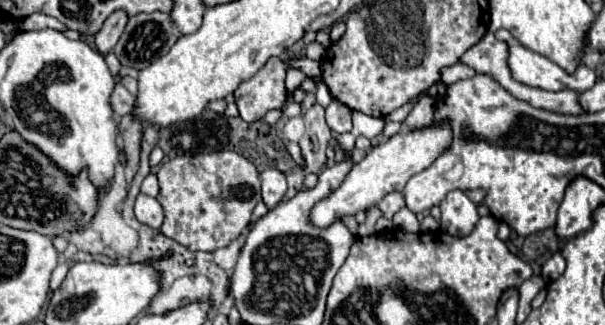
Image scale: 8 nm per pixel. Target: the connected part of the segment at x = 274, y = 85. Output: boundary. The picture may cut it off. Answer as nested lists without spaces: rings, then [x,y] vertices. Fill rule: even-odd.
[[[272,57],[268,59],[268,63],[248,81],[244,81],[236,91],[234,91],[234,97],[236,97],[236,105],[240,109],[240,117],[248,123],[252,121],[258,121],[266,115],[266,111],[272,111],[272,109],[280,109],[286,105],[286,87],[284,87],[284,79],[286,79],[286,69],[288,67],[298,67],[300,71],[306,73],[306,77],[320,77],[320,63],[318,61],[312,61],[312,59],[290,59],[290,61],[282,61],[280,57]]]

